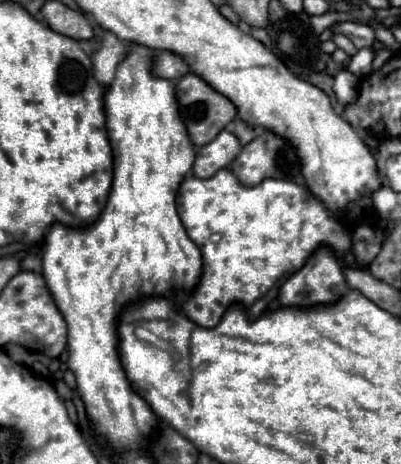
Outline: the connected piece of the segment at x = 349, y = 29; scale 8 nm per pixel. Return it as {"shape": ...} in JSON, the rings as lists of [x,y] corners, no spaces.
{"shape":[[[355,22],[339,24],[335,28],[335,32],[345,34],[355,44],[355,48],[371,48],[377,42],[377,36],[375,36],[373,28],[367,26],[367,24],[355,24]]]}

